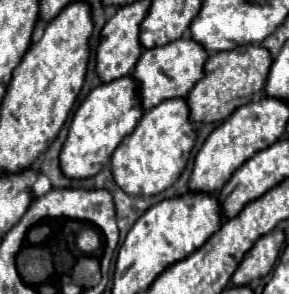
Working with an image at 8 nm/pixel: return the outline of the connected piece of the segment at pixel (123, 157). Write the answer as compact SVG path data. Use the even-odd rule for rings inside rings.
M170 99L144 111L138 127L128 135L110 157L114 181L128 195L158 195L168 189L186 167L190 151L194 147L196 133L190 125L186 101Z

